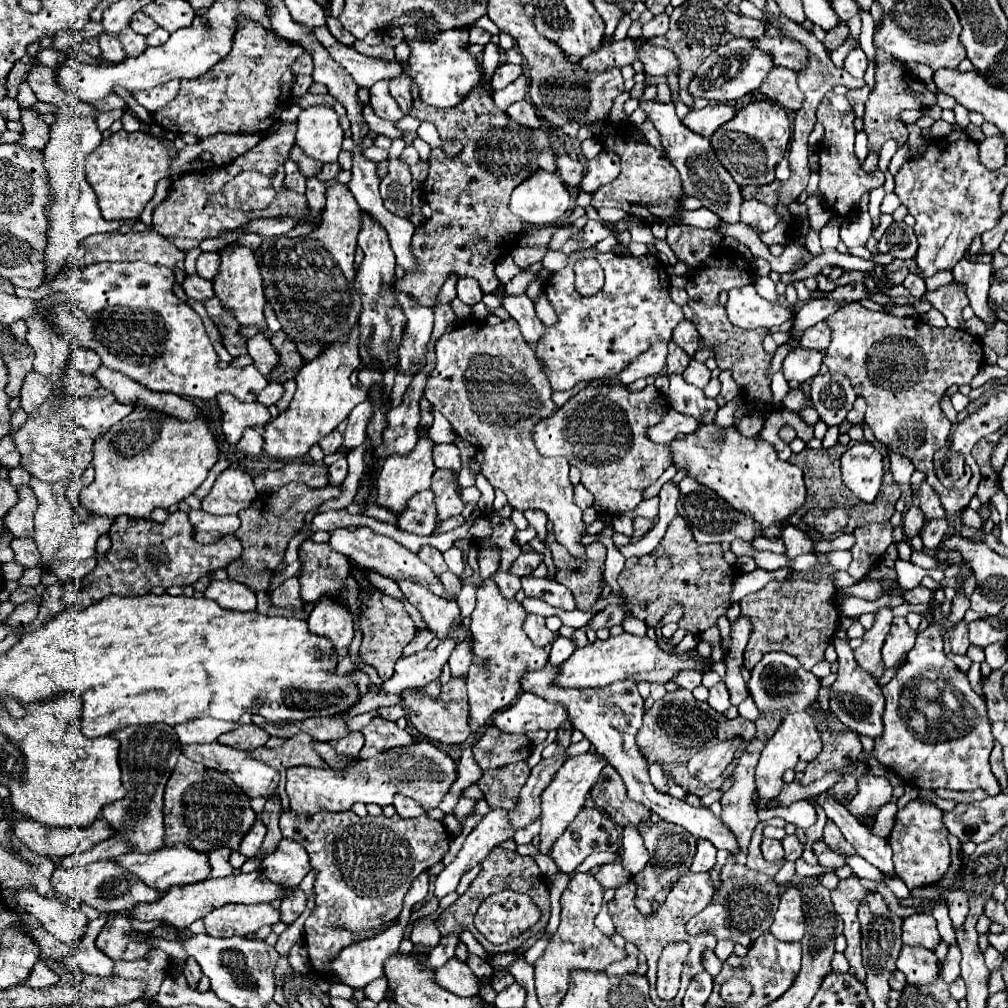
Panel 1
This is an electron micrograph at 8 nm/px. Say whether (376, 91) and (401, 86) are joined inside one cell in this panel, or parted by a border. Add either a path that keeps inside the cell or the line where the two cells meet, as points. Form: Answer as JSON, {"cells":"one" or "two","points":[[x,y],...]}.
{"cells":"two","points":[[388,81],[388,87],[391,96],[393,96],[393,98],[397,101],[399,108],[401,108],[401,110],[406,115]]}

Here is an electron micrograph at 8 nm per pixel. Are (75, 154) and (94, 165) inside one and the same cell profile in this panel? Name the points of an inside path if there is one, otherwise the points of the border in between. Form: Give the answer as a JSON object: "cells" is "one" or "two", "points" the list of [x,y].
{"cells":"two","points":[[104,139],[97,150],[84,163],[84,171],[91,188],[95,191],[98,198],[101,214],[108,221],[139,220]]}

